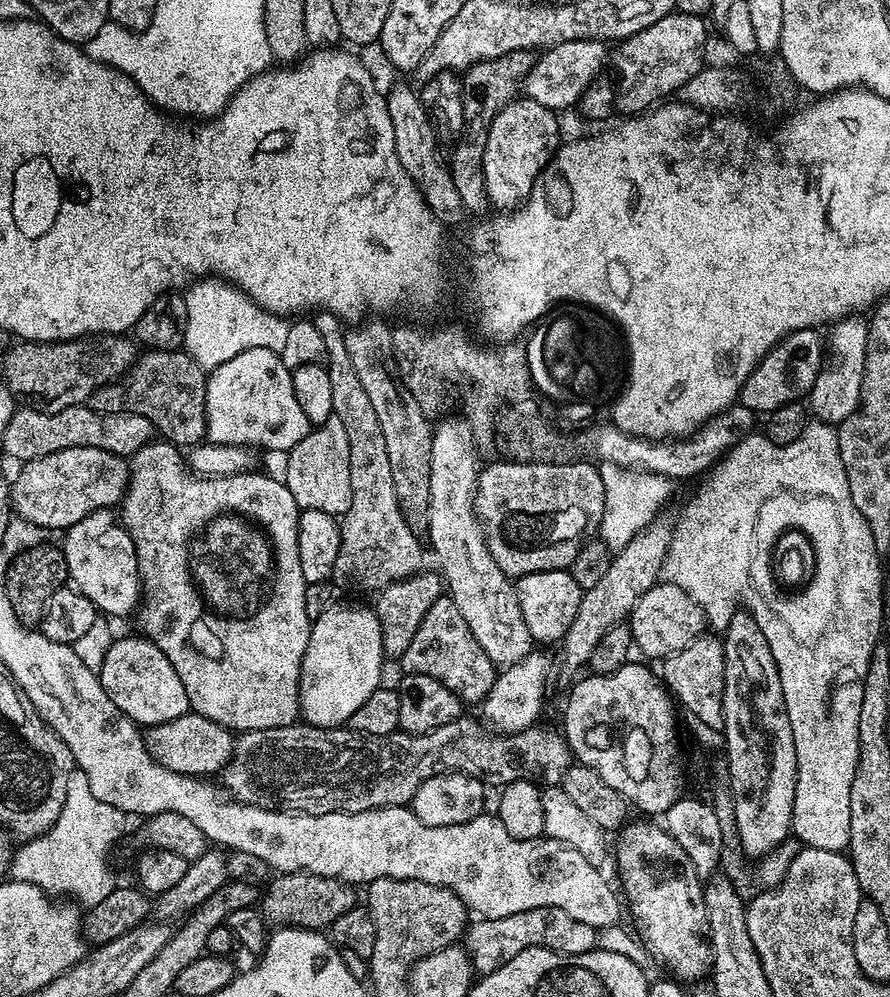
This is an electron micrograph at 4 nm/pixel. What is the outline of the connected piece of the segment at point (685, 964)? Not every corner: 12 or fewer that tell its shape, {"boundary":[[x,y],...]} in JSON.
{"boundary":[[659,823],[622,835],[622,896],[651,959],[707,977],[704,884]]}

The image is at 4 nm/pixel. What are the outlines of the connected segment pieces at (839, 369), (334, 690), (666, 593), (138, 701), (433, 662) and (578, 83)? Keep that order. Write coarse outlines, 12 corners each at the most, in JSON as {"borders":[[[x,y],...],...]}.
{"borders":[[[831,325],[836,361],[806,397],[817,421],[844,423],[860,405],[869,325]],[[336,603],[313,621],[302,720],[347,725],[382,684],[377,614]],[[657,582],[634,606],[633,641],[667,658],[705,635],[704,607]],[[143,635],[113,639],[98,675],[140,726],[190,712],[178,670]],[[448,594],[426,610],[399,667],[465,705],[490,694],[497,665]],[[605,45],[547,49],[525,74],[523,95],[573,107],[605,67]]]}

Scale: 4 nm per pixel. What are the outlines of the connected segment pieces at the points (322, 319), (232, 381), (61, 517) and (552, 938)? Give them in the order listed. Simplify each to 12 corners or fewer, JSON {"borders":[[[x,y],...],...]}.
{"borders":[[[315,317],[332,410],[346,426],[352,505],[331,579],[375,593],[425,567],[400,510],[386,434],[346,354]],[[246,350],[206,379],[213,444],[287,453],[310,431],[292,369]],[[67,448],[19,465],[12,510],[67,530],[115,509],[129,461]],[[554,906],[480,918],[466,932],[477,973],[527,948],[577,956],[597,929]]]}

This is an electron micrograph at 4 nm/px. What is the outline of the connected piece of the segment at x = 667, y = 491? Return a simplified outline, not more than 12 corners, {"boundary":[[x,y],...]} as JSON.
{"boundary":[[599,465],[599,539],[625,548],[672,496],[662,474]]}

